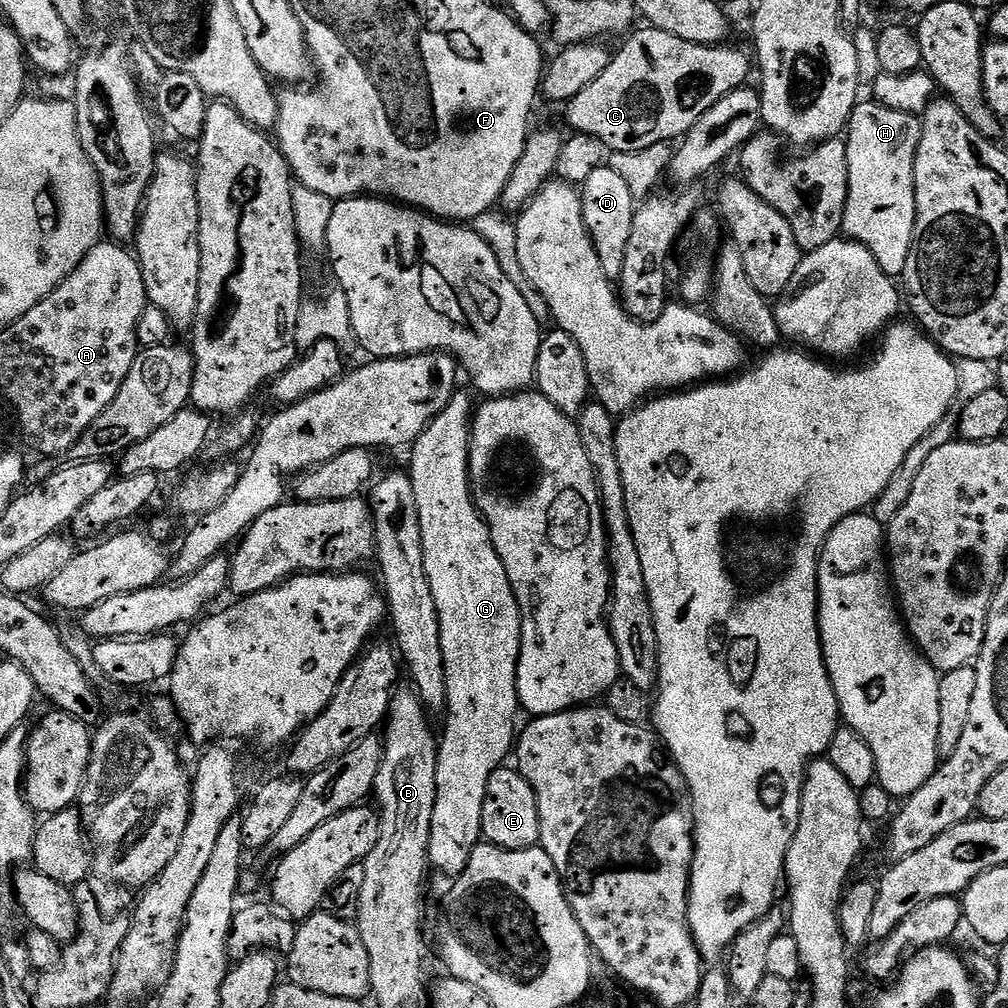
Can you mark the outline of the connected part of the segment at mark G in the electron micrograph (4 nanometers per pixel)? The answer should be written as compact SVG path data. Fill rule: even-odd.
M457 390L450 398L448 405L433 416L426 426L424 433L411 445L412 468L410 475L414 486L415 498L418 502L418 514L422 526L422 550L426 562L426 578L430 578L430 590L434 593L434 602L438 606L438 622L440 623L440 637L442 638L442 658L446 666L446 715L444 720L444 736L439 737L436 749L436 797L434 798L434 818L430 818L430 842L428 843L428 862L433 869L436 868L447 878L461 876L470 862L470 854L482 840L482 802L486 802L486 786L490 786L490 774L494 774L505 763L504 760L513 755L514 745L518 739L518 724L516 728L516 715L521 715L520 695L516 685L516 671L520 661L520 639L522 638L522 622L520 621L520 604L512 589L506 566L498 554L492 541L492 532L488 529L488 521L480 513L476 504L476 497L472 495L472 477L468 475L468 459L472 453L472 418L474 403L464 390Z

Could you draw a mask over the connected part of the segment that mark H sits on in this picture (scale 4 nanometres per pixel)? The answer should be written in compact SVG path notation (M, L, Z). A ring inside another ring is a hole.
M857 103L846 129L848 201L842 232L847 239L864 244L887 276L900 278L906 270L914 238L914 158L920 141L921 117L867 103Z

